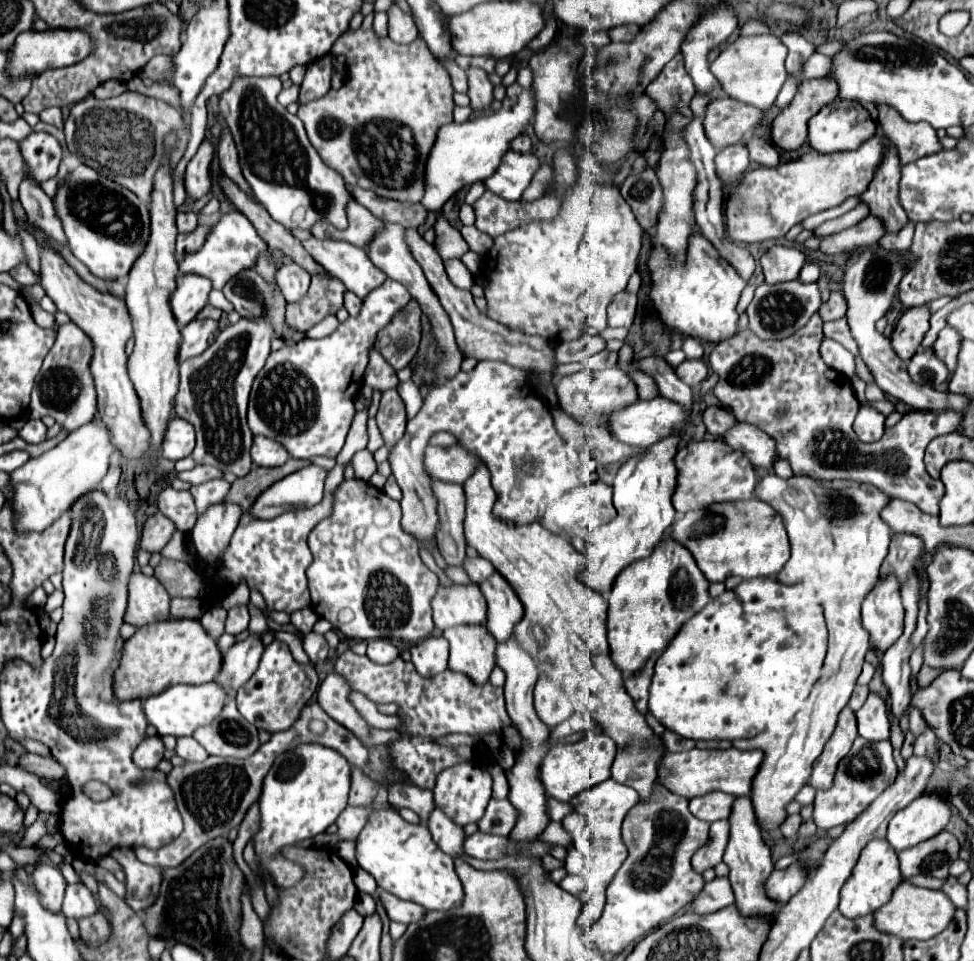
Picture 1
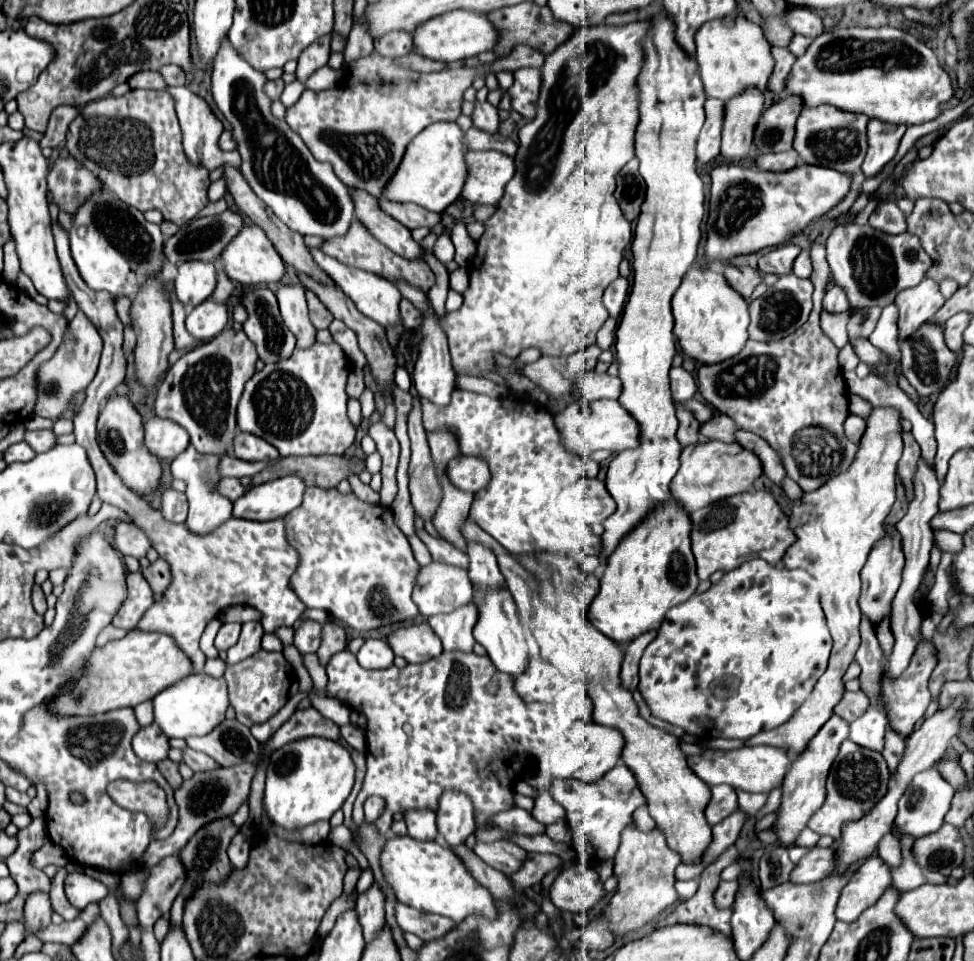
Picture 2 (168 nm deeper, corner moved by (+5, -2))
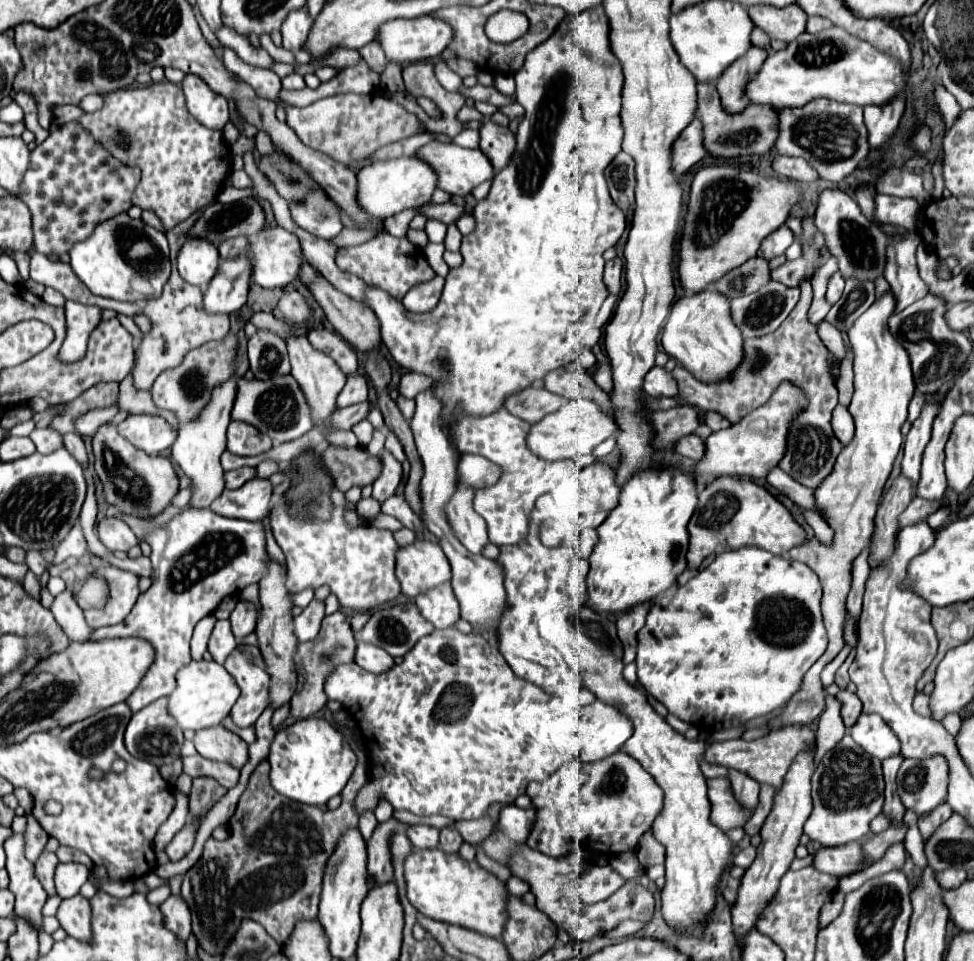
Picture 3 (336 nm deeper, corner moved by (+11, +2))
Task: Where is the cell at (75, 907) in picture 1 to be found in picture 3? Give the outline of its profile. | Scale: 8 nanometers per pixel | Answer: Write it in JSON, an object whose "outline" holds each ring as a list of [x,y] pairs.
{"outline":[[[76,862],[58,864],[54,872],[54,884],[56,884],[58,896],[72,898],[74,894],[78,894],[80,886],[88,880],[88,874],[90,870],[84,864],[76,864]]]}

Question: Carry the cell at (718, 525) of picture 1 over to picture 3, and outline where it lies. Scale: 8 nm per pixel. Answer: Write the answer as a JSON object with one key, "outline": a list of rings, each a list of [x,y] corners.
{"outline":[[[730,476],[714,478],[698,494],[698,500],[698,510],[688,524],[688,568],[698,568],[708,554],[720,554],[724,550],[758,546],[772,554],[784,554],[806,540],[806,530],[794,520],[790,510],[782,502],[778,502],[766,488],[754,484],[752,480],[738,480]]]}

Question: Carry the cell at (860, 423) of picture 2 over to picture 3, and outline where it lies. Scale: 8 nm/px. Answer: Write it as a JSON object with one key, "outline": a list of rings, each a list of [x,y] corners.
{"outline":[[[838,404],[832,416],[832,430],[836,434],[836,438],[842,442],[842,446],[846,446],[852,436],[854,436],[854,422],[852,422],[852,414],[848,412],[846,406]]]}

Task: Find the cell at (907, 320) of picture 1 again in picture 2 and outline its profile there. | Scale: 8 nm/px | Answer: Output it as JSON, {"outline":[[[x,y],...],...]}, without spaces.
{"outline":[[[924,276],[918,286],[902,290],[896,296],[896,306],[900,312],[900,340],[908,340],[920,330],[924,322],[932,318],[932,314],[938,312],[938,308],[944,306],[944,296],[940,294],[938,286],[928,276]]]}

